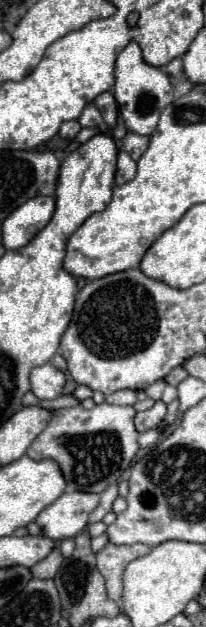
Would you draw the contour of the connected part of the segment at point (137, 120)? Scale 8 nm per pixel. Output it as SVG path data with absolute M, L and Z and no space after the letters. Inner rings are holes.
M132 40L118 56L116 60L116 84L114 84L114 98L120 108L120 116L130 132L150 136L156 130L160 112L172 104L174 94L172 94L172 84L168 76L150 64L142 60L140 46Z

